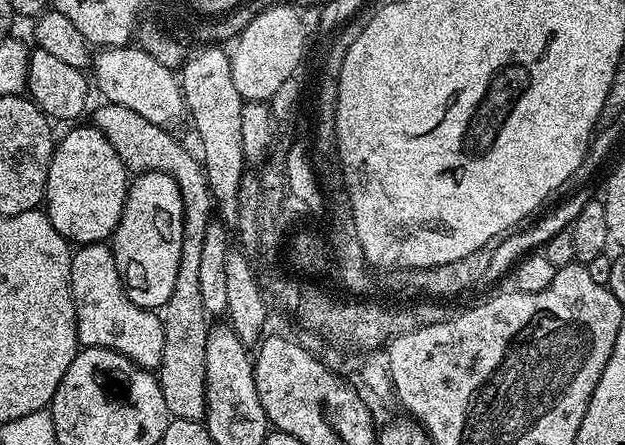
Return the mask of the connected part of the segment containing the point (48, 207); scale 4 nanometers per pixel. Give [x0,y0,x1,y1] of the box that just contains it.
[44,126,128,246]

